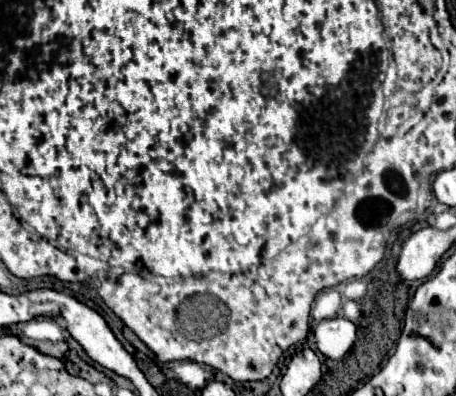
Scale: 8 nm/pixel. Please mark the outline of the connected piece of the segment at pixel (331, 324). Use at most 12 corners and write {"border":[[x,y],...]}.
{"border":[[344,317],[314,329],[322,355],[342,359],[356,341],[356,325]]}

